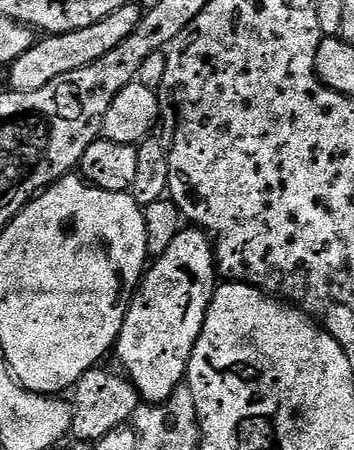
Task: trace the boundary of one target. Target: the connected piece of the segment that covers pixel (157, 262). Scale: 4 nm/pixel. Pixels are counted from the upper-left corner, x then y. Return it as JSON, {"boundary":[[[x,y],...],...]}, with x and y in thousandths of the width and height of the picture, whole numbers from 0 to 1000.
{"boundary":[[[556,502],[517,504],[514,518],[489,533],[486,547],[475,547],[475,556],[463,556],[463,564],[444,571],[410,598],[401,629],[390,636],[350,724],[333,744],[328,784],[333,782],[333,800],[345,807],[342,824],[379,851],[393,882],[415,900],[466,898],[528,842],[537,824],[537,789],[545,787],[571,727],[582,720],[582,700],[619,622],[607,536],[596,518]]]}

